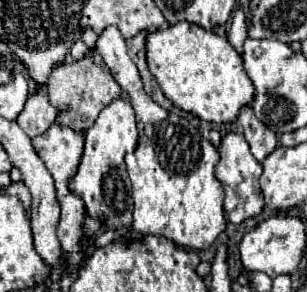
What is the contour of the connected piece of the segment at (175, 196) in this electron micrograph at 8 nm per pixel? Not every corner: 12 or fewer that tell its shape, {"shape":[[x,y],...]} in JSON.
{"shape":[[115,26],[95,50],[129,94],[131,230],[209,248],[227,228],[217,148],[145,94]]}

